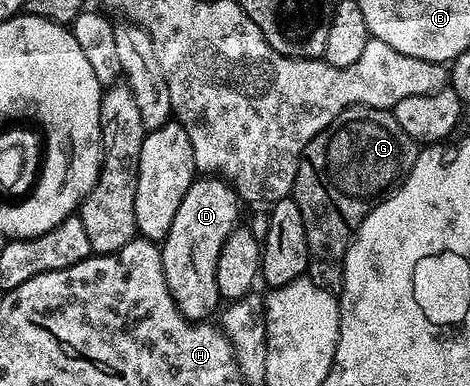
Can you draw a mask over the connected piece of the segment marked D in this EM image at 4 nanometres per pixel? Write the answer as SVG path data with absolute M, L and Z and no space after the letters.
M217 177L195 178L188 193L184 193L184 201L180 201L180 209L176 209L172 229L168 229L166 238L161 240L164 281L168 281L174 304L186 319L206 321L214 310L219 310L216 261L224 241L239 222L238 207L240 200L226 180Z

